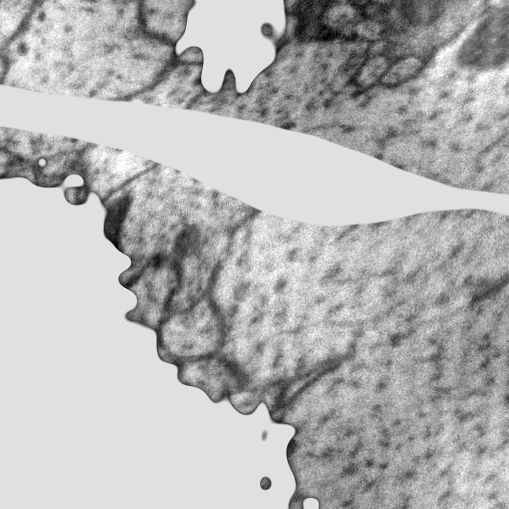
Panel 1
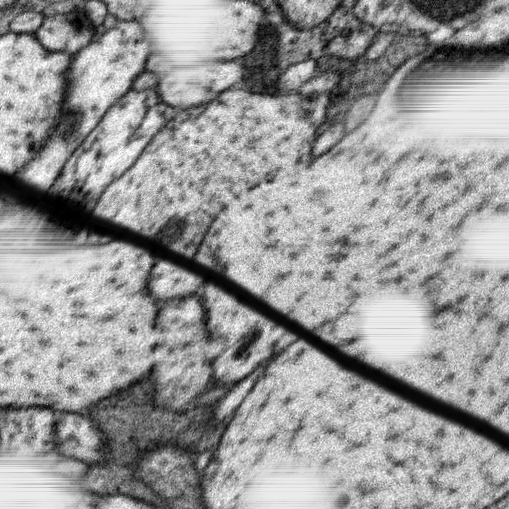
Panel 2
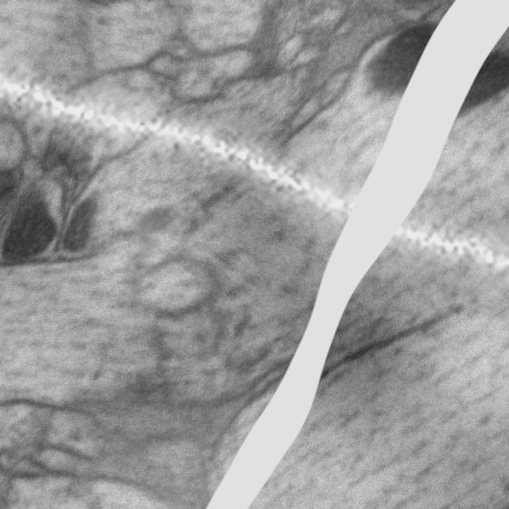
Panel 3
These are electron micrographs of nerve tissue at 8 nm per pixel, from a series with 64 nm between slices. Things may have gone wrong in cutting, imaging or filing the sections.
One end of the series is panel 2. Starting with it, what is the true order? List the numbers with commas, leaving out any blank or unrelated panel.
2, 3, 1

